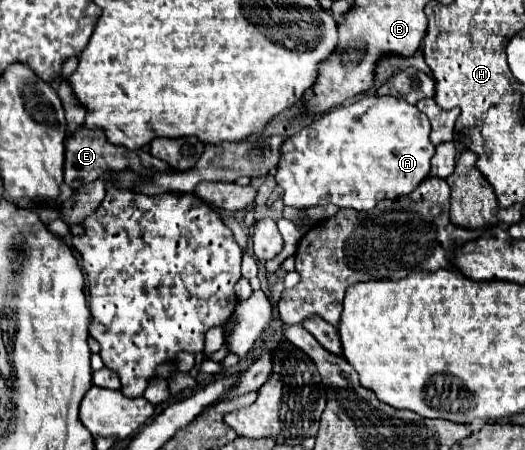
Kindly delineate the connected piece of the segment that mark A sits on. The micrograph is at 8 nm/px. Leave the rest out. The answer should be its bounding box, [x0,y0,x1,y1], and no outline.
[276,95,434,211]

